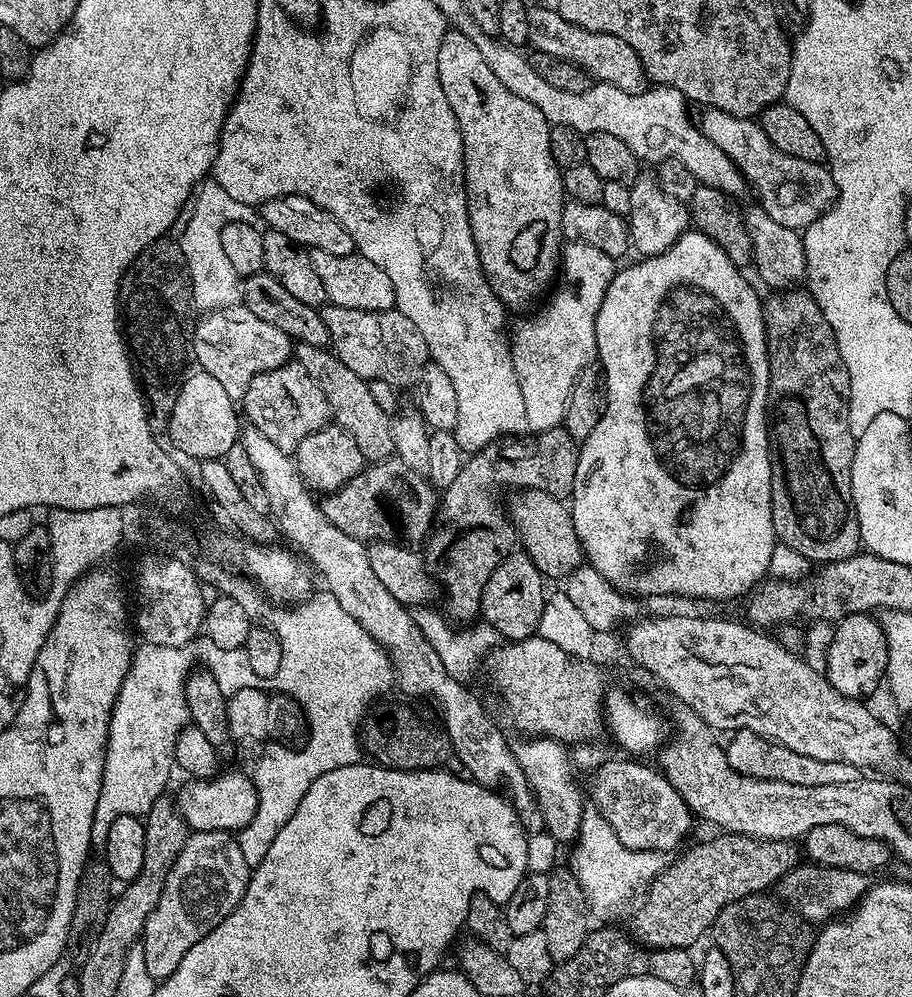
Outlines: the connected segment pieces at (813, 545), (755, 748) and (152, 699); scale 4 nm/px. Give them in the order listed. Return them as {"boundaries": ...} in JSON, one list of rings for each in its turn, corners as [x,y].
{"boundaries":[[[[780,290],[763,301],[764,325],[768,335],[768,365],[772,377],[768,379],[768,407],[770,409],[770,451],[772,454],[772,521],[777,541],[790,550],[802,554],[809,562],[823,566],[833,564],[857,555],[861,551],[860,527],[856,517],[856,507],[852,505],[852,463],[857,437],[853,436],[848,421],[848,399],[850,398],[850,374],[842,362],[842,354],[838,354],[838,342],[834,338],[834,330],[830,330],[830,322],[822,314],[818,302],[807,290]]],[[[750,730],[731,733],[727,741],[726,751],[730,766],[740,776],[753,776],[759,780],[777,780],[778,782],[794,782],[798,786],[834,786],[849,784],[861,779],[861,769],[850,766],[846,762],[822,762],[818,758],[808,758],[806,754],[796,754],[794,750],[786,750],[786,746],[775,744],[772,740],[762,738]]],[[[141,643],[132,653],[132,669],[122,682],[108,727],[102,790],[92,823],[97,841],[103,842],[110,834],[116,819],[147,814],[153,802],[165,795],[164,787],[174,773],[174,746],[178,734],[190,724],[184,683],[193,670],[188,667],[188,652],[172,649],[174,646]]]]}

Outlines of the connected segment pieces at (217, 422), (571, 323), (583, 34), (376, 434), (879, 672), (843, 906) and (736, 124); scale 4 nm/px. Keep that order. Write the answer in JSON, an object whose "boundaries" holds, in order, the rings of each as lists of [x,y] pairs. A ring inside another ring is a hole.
{"boundaries":[[[[196,370],[189,373],[178,394],[166,434],[173,444],[171,447],[179,455],[184,454],[194,459],[194,462],[223,459],[239,441],[238,418],[240,419],[236,402],[226,393],[223,385],[212,374]]],[[[565,243],[552,301],[545,306],[541,316],[528,316],[517,322],[516,329],[511,329],[514,374],[518,374],[518,387],[522,389],[529,433],[545,432],[563,425],[578,374],[582,374],[584,368],[593,367],[597,359],[598,310],[602,310],[602,298],[606,298],[606,290],[617,271],[617,261],[595,246]]],[[[555,7],[540,8],[537,12],[535,9],[531,13],[528,44],[537,52],[554,54],[554,58],[574,62],[574,66],[589,72],[593,81],[612,84],[618,90],[626,90],[626,94],[642,94],[650,87],[646,70],[638,54],[634,54],[634,46],[622,42],[622,38],[614,38],[614,34],[602,34],[586,30],[582,26],[574,26],[574,22],[566,22],[566,18],[562,18]]],[[[296,344],[294,360],[302,365],[306,374],[310,374],[310,378],[318,382],[322,394],[326,394],[328,411],[335,427],[346,430],[346,434],[354,438],[354,443],[358,445],[358,450],[362,450],[362,456],[367,463],[389,459],[395,453],[393,417],[374,402],[369,381],[358,378],[358,374],[354,374],[354,370],[350,370],[350,366],[346,366],[346,362],[339,360],[335,352],[327,347],[315,348],[309,344]]],[[[855,612],[849,616],[845,616],[843,620],[835,625],[836,628],[832,632],[832,641],[828,644],[828,653],[824,656],[824,664],[822,663],[822,671],[828,677],[830,686],[834,686],[834,690],[838,690],[838,694],[842,694],[851,700],[864,700],[875,690],[881,687],[882,681],[885,679],[888,671],[888,647],[886,646],[886,634],[882,630],[879,619],[875,615],[866,612]]],[[[801,862],[779,881],[778,889],[785,901],[802,919],[812,926],[820,926],[843,917],[859,904],[870,887],[869,877],[855,868],[838,868],[815,862]]],[[[705,107],[703,112],[704,117],[698,120],[700,131],[736,163],[747,187],[756,188],[760,195],[759,207],[764,208],[766,214],[774,218],[774,222],[782,222],[782,226],[787,228],[803,230],[828,212],[836,201],[836,183],[831,171],[823,163],[806,162],[802,158],[782,154],[782,150],[778,150],[774,142],[766,138],[755,119],[738,118],[710,107]]]]}

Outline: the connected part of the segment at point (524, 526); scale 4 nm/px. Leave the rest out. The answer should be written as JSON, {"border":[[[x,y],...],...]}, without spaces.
{"border":[[[525,488],[517,496],[520,497],[512,505],[507,505],[506,512],[516,528],[519,547],[536,563],[545,578],[563,581],[586,560],[584,547],[574,530],[569,505],[561,497],[533,488]]]}

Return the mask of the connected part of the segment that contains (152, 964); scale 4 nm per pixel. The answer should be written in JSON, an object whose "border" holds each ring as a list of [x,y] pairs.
{"border":[[[210,830],[209,832],[195,832],[189,835],[186,846],[176,856],[172,863],[170,874],[164,883],[162,894],[158,898],[158,906],[144,920],[142,933],[142,947],[146,970],[156,981],[164,980],[174,970],[178,970],[178,962],[186,958],[186,950],[194,946],[194,942],[202,942],[214,926],[218,926],[242,902],[252,877],[252,869],[248,867],[246,858],[242,858],[239,839],[231,831]]]}

